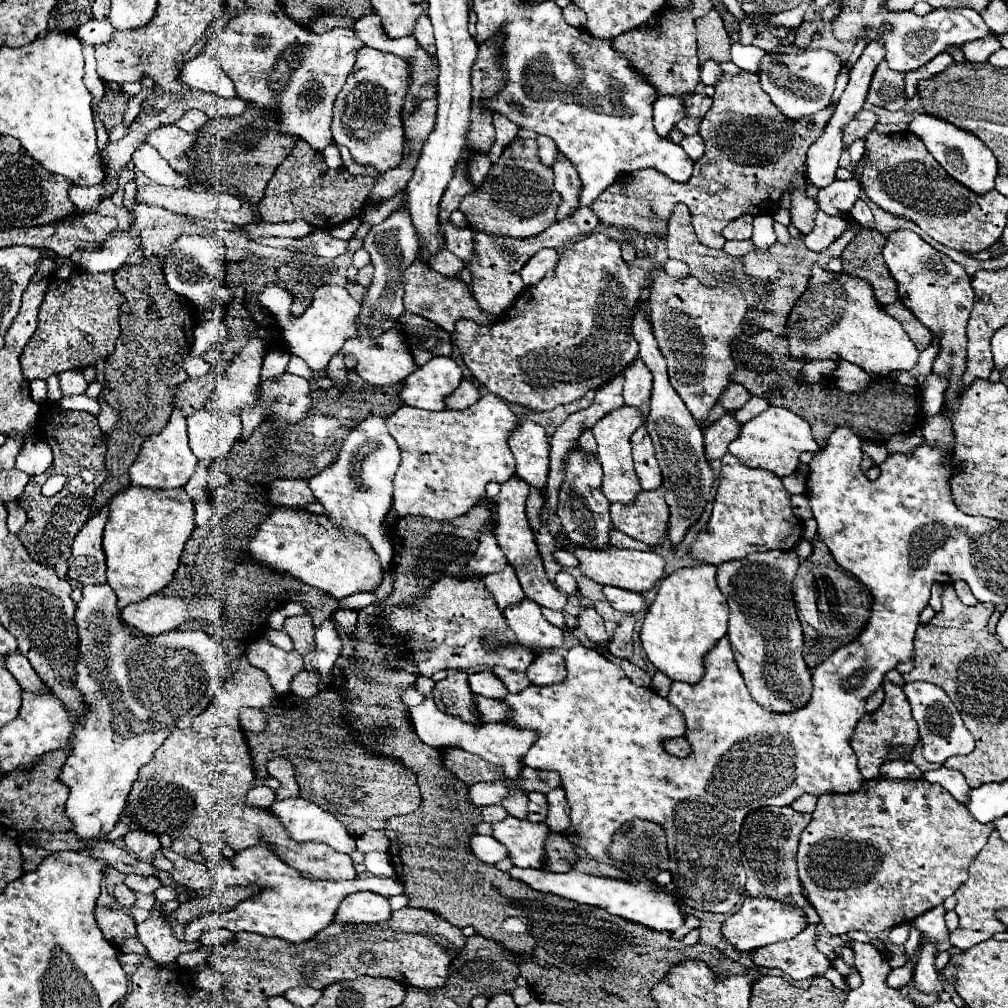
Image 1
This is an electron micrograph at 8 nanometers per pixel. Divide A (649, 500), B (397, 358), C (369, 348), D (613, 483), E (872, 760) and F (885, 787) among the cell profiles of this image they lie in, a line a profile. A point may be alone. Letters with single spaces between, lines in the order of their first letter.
A
B C
D
E
F

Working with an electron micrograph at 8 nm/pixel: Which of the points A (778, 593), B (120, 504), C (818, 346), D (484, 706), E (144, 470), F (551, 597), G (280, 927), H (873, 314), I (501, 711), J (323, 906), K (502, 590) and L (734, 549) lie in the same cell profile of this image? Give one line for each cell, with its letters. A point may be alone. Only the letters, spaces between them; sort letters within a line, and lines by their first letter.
A
B
C H
D I
E
F
G J
K
L

